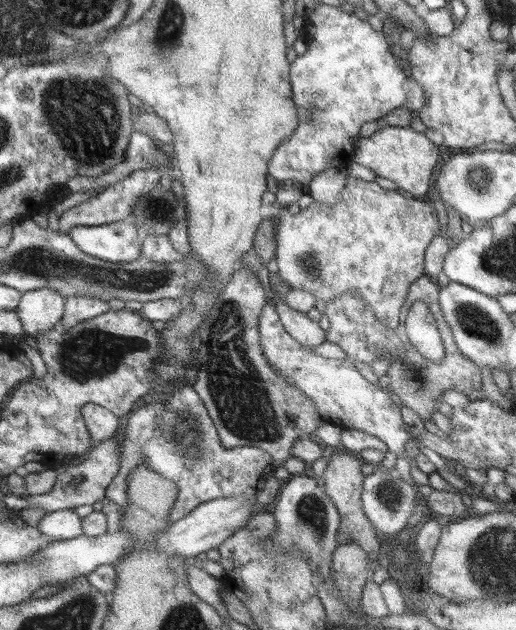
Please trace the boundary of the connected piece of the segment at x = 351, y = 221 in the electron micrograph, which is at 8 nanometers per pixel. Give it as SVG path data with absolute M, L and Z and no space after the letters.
M348 176L339 196L340 201L334 205L322 205L314 201L308 209L301 210L297 215L291 215L283 207L274 205L273 216L277 215L275 256L279 265L278 273L291 289L303 289L313 294L315 302L322 299L327 303L349 292L357 292L382 325L396 329L407 293L423 275L423 255L427 245L439 235L443 235L448 243L448 227L441 227L437 211L431 203L425 203L425 199L407 199L396 191L386 191L377 183L367 183L361 178Z

